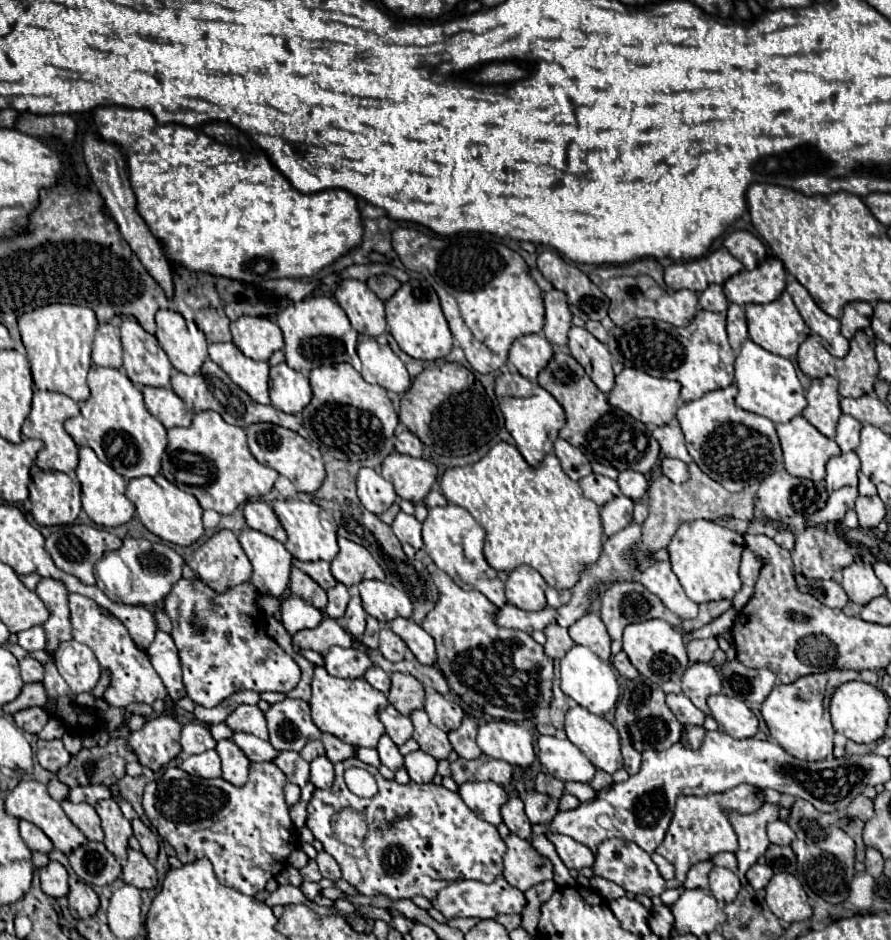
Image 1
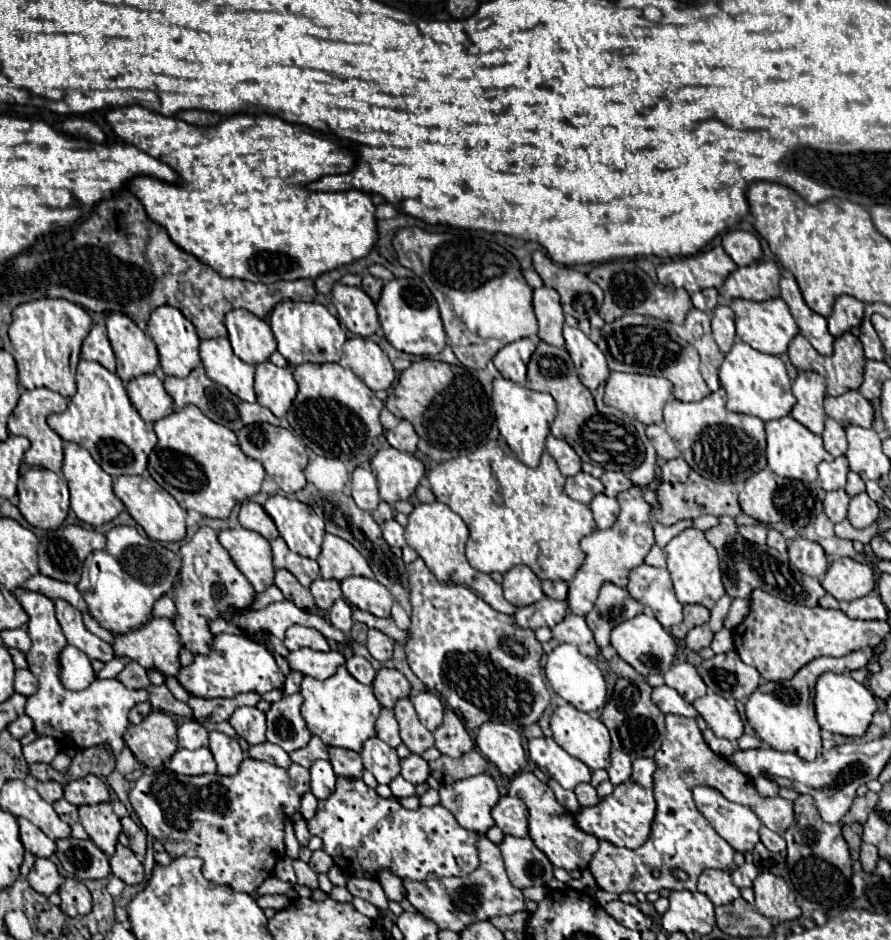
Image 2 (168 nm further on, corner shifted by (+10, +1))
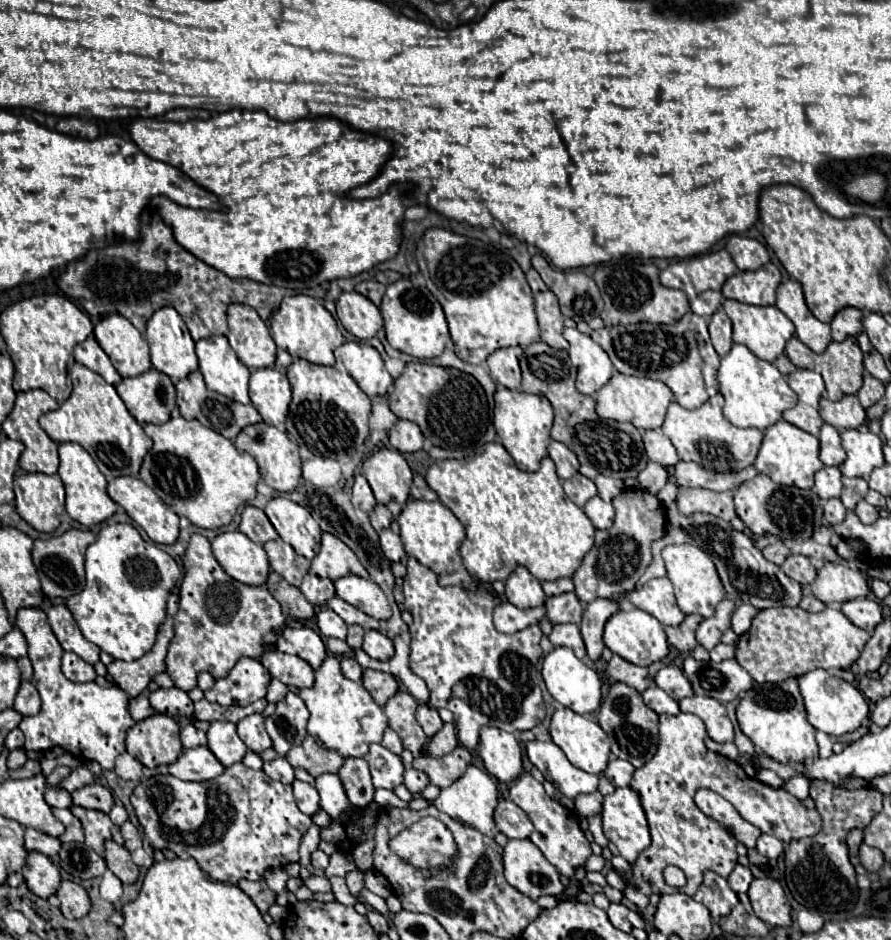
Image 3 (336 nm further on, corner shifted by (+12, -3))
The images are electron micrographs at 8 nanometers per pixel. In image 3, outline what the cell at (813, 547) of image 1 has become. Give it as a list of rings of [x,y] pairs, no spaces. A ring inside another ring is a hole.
[[[791,554],[783,564],[781,564],[781,570],[793,578],[795,582],[799,582],[801,586],[809,586],[815,576],[817,576],[817,570],[813,568],[811,560],[807,556],[801,556],[801,554]]]

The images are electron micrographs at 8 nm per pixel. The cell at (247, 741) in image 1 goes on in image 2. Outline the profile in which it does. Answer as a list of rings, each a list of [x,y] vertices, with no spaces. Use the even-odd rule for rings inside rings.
[[[263,742],[263,744],[257,744],[257,746],[249,746],[247,754],[249,754],[249,758],[265,760],[265,762],[277,764],[281,768],[289,768],[289,764],[291,764],[289,754],[283,748],[277,748],[277,744],[269,744],[269,742]]]

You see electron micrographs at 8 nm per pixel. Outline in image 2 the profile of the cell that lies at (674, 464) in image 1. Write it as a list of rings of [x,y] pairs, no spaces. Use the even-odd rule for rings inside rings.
[[[675,458],[675,460],[667,460],[661,466],[661,478],[665,482],[685,482],[689,476],[689,466],[683,458]]]

